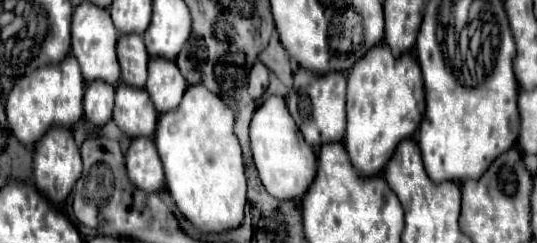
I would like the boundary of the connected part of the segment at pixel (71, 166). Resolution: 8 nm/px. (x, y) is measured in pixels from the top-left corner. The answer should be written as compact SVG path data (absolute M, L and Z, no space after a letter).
M52 127L44 135L44 139L40 139L40 143L36 143L36 149L34 149L34 165L32 167L34 167L34 183L36 183L36 189L40 193L44 193L48 201L62 203L70 195L76 179L82 173L80 149L74 143L72 131L70 129L62 129L62 127Z

